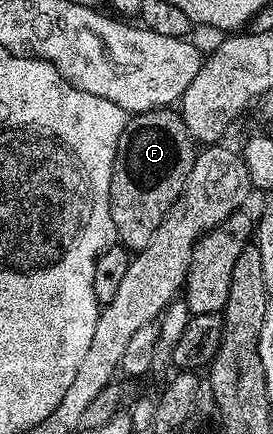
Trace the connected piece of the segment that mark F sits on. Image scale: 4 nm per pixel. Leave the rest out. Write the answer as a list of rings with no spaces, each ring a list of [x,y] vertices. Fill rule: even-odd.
[[[175,108],[149,110],[128,117],[117,144],[113,176],[109,184],[109,208],[116,239],[128,251],[138,252],[153,240],[161,220],[181,196],[185,180],[195,163],[197,143]]]

